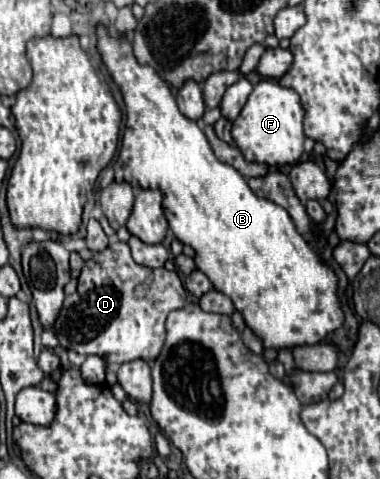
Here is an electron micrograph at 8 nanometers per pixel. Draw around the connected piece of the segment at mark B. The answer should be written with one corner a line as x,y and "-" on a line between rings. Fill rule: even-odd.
98,26
98,48
126,102
128,120
120,156
114,164
116,182
128,182
132,188
160,188
164,192
164,214
168,226
182,244
194,248
196,268
210,278
216,290
232,300
234,308
242,314
246,326
262,340
264,348
292,350
296,346
324,342
328,334
344,324
344,310
340,306
338,278
334,270
324,264
320,254
308,240
304,240
282,206
266,198
258,198
234,166
216,158
200,126
180,114
170,86
154,72
154,68
136,62
128,38
110,36
106,28

